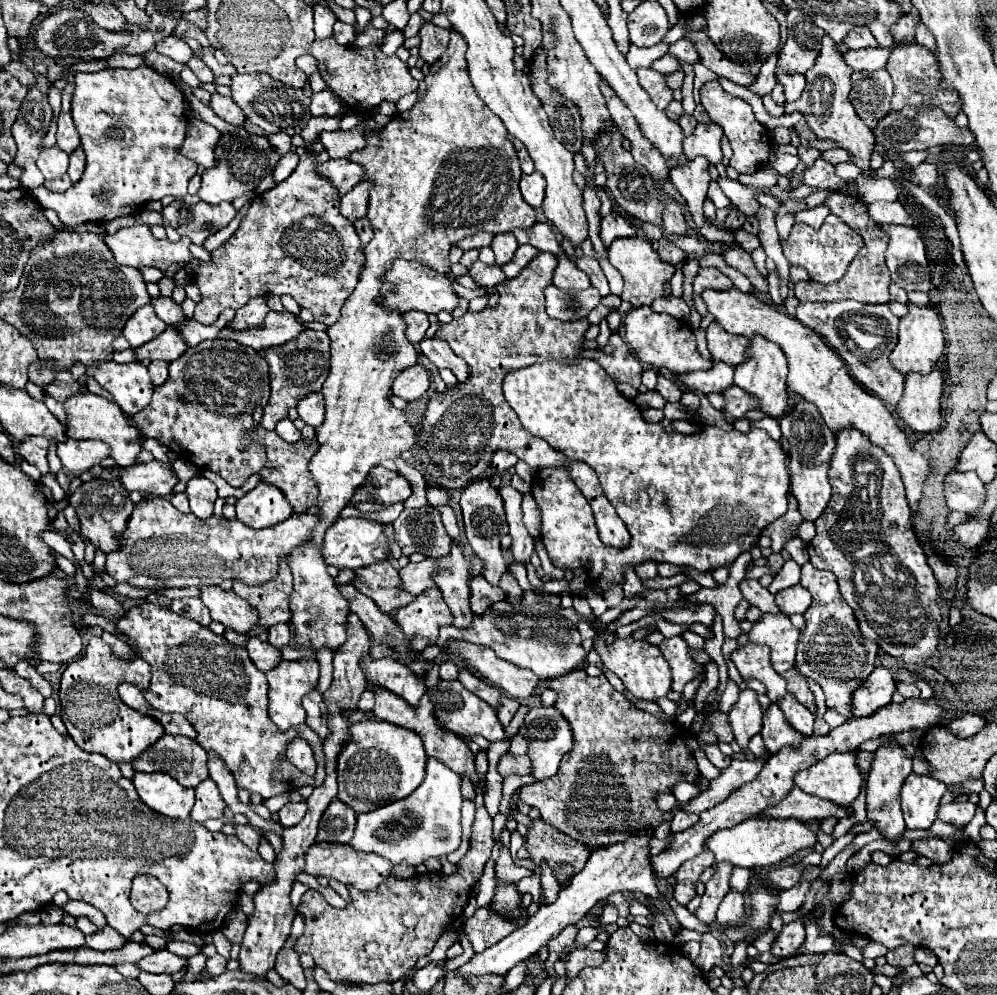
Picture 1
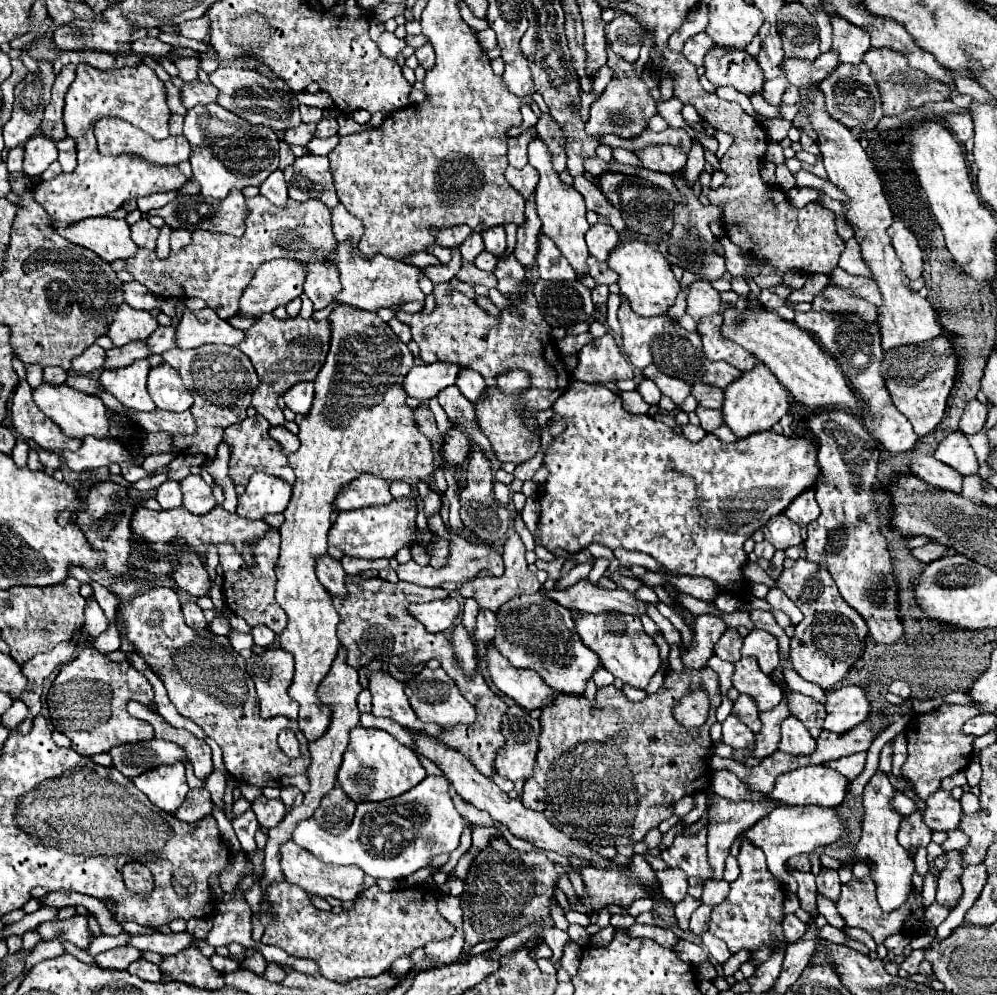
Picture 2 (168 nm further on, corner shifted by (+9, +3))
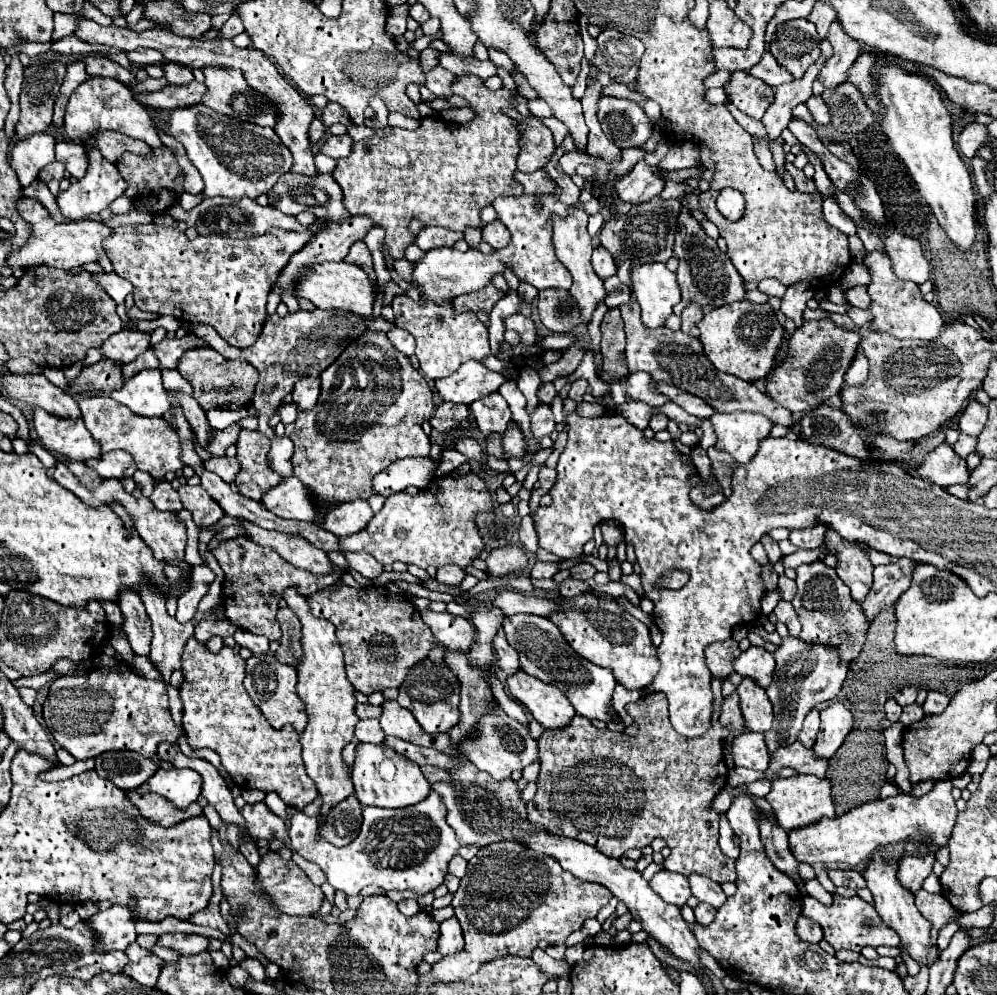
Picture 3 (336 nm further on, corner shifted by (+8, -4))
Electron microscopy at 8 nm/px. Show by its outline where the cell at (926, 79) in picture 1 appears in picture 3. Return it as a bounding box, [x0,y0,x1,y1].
[850,54,884,114]

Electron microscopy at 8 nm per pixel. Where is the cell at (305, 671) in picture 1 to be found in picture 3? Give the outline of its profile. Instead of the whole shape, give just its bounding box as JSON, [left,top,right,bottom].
[244,654,306,732]

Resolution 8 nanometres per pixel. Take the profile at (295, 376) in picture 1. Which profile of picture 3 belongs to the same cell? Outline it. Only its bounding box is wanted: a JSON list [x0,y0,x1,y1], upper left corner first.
[192,310,366,436]

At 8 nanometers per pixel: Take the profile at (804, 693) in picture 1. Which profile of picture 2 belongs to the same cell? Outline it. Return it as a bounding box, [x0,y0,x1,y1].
[789,691,825,737]

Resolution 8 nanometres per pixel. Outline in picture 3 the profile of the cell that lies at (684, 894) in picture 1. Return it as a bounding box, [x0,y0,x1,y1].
[650,870,690,906]

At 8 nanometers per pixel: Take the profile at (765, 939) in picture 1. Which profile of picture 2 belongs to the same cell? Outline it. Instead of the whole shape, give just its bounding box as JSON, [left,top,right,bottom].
[723,950,751,976]

